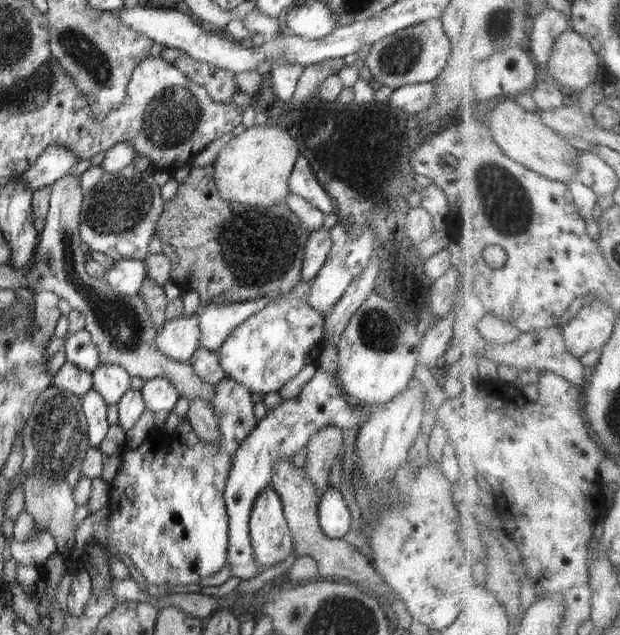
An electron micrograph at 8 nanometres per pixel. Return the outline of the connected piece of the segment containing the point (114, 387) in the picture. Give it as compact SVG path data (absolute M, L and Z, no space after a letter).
M100 364L94 371L92 390L97 391L108 406L118 404L131 388L131 375L120 366Z

